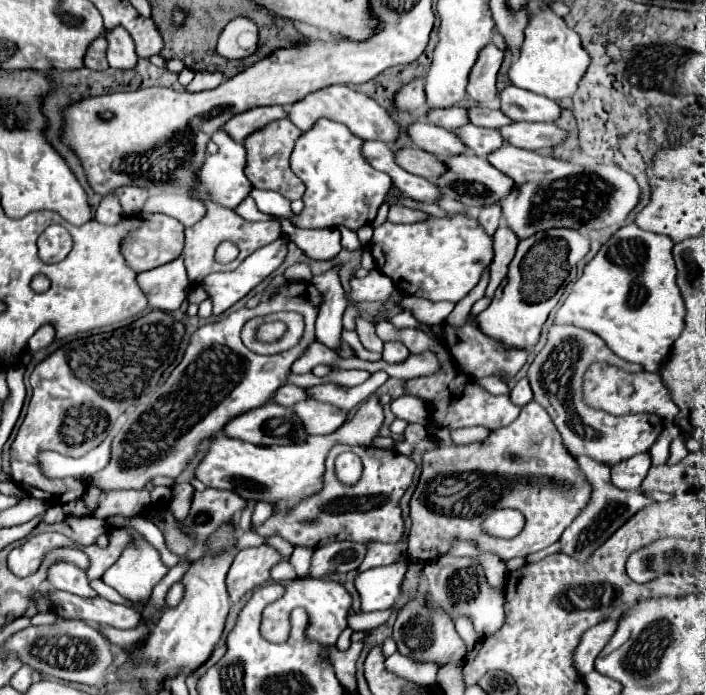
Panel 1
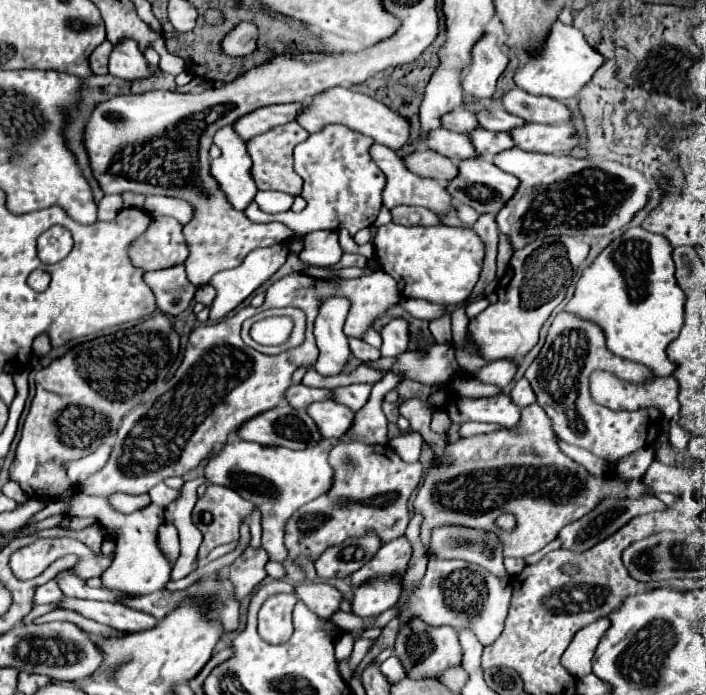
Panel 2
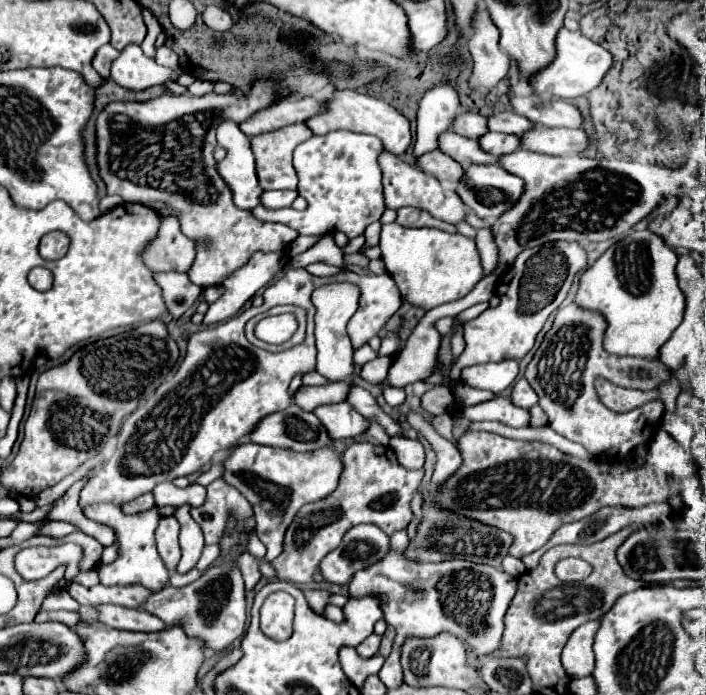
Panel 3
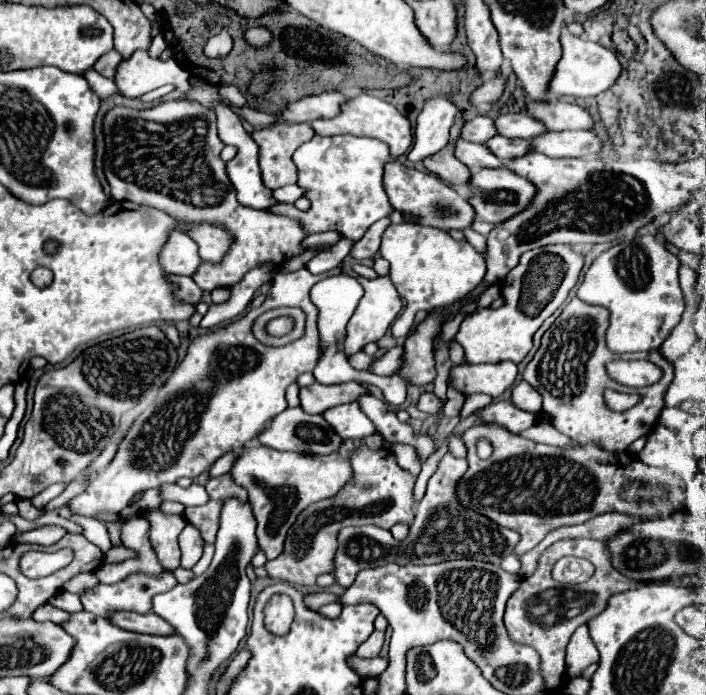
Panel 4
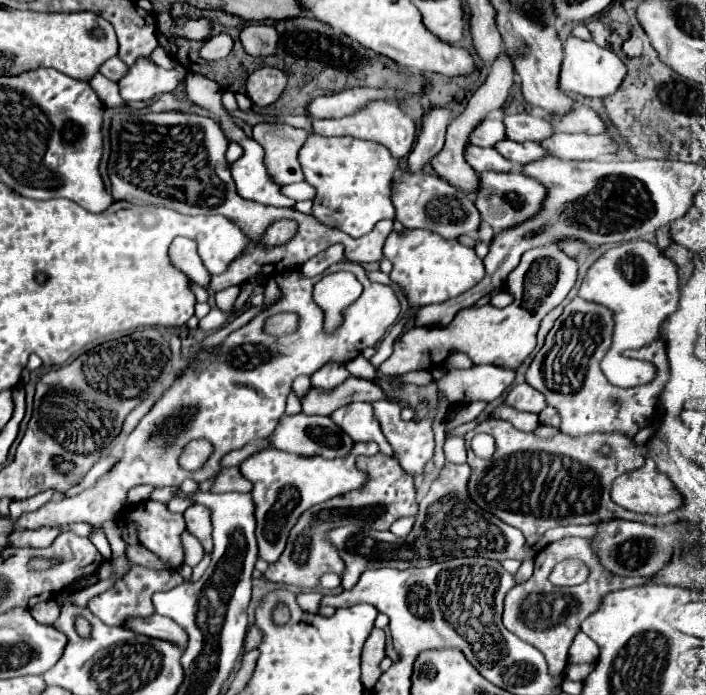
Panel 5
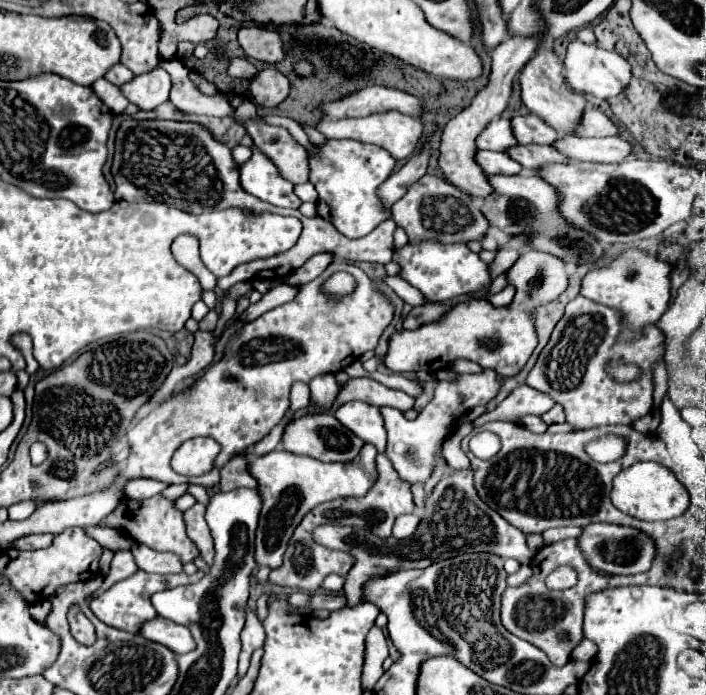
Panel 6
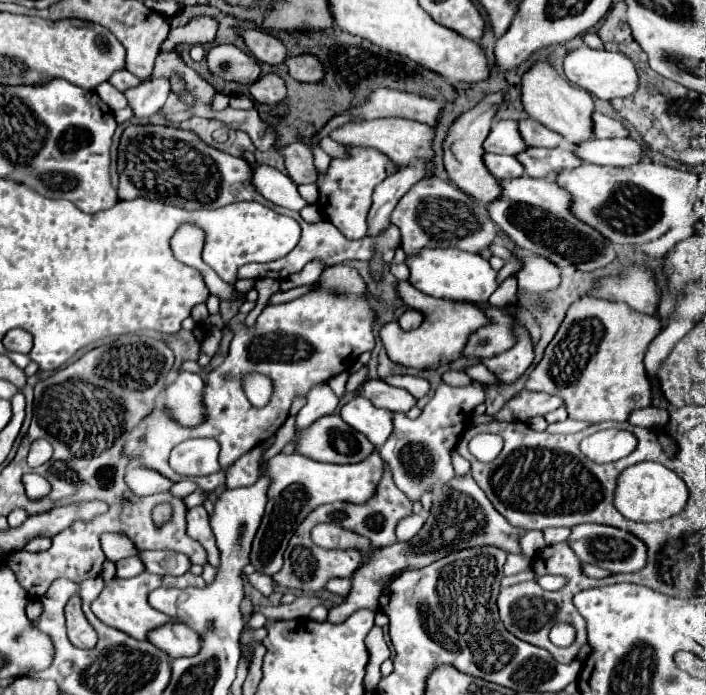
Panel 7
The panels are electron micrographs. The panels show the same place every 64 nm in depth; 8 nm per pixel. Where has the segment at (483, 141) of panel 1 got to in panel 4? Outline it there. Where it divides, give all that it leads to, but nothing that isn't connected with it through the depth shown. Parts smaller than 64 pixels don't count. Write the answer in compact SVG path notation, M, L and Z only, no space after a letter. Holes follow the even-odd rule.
M492 136L488 142L486 142L486 148L498 156L498 158L504 158L504 160L510 160L510 158L516 158L516 156L522 156L530 150L530 142L528 140L508 140L504 136Z

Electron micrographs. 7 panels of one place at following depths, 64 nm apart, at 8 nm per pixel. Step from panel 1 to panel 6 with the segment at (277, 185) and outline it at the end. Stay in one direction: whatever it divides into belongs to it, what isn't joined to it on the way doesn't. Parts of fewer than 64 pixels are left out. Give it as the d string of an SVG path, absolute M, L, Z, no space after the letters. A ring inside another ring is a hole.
M246 98L242 102L244 104L238 106L234 118L246 126L254 144L260 146L260 150L274 162L282 178L286 178L292 184L306 182L308 180L308 160L306 160L304 146L300 146L286 128L256 122L254 120L256 106L250 104L250 100Z

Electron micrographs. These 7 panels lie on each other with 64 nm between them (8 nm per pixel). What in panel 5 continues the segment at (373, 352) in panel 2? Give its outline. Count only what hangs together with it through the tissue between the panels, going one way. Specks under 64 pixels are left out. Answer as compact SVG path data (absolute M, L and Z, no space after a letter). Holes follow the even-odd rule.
M359 354L356 358L347 362L345 365L347 370L356 377L372 381L378 379L376 369L362 354Z

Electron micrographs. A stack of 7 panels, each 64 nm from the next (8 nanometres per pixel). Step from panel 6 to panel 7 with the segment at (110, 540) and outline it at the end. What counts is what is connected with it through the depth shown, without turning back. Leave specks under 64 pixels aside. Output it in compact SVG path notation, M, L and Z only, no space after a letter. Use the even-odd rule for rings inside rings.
M106 532L106 534L100 536L100 544L102 544L102 550L104 550L106 558L112 560L112 562L118 562L120 558L136 554L136 548L134 548L132 540L128 540L124 534Z

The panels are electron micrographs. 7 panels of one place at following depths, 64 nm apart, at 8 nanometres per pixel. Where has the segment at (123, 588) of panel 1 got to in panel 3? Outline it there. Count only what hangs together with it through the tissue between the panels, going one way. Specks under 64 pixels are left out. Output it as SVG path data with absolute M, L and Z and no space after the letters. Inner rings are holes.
M88 504L86 508L82 508L82 512L84 512L86 518L90 518L94 522L100 522L100 524L106 524L106 526L114 528L114 532L118 536L118 546L120 546L118 558L112 564L102 564L98 568L98 576L100 576L100 582L104 586L140 584L140 586L148 588L150 592L158 592L168 584L170 572L164 566L164 562L160 560L160 554L156 550L156 538L154 538L156 526L160 522L158 506L150 508L146 512L140 512L140 514L132 514L132 516L124 514L114 504Z

